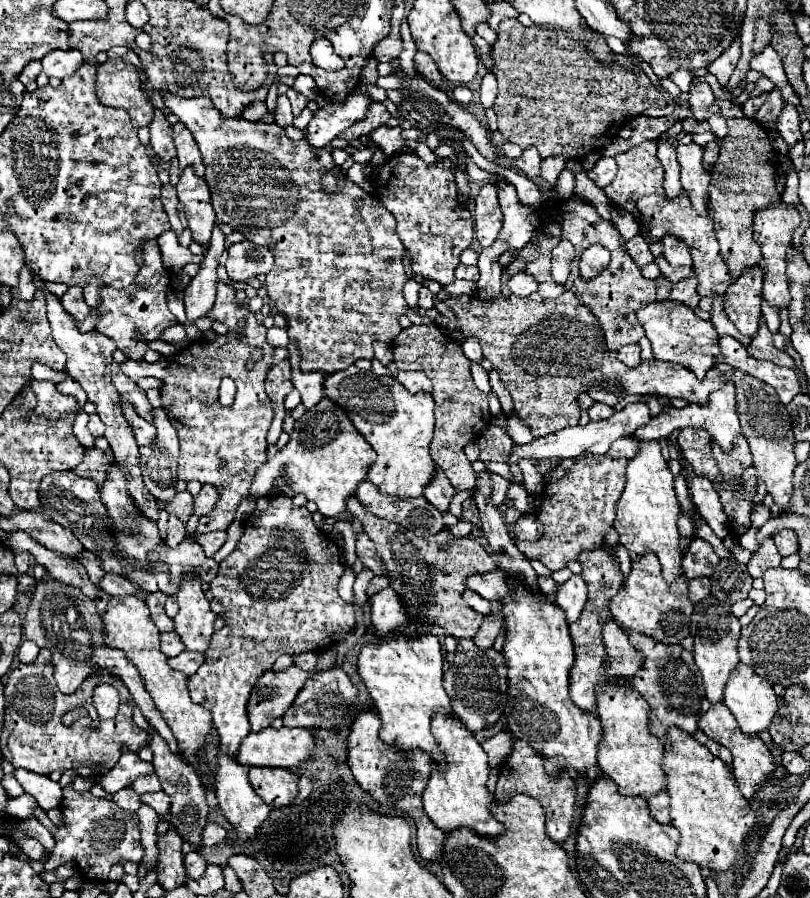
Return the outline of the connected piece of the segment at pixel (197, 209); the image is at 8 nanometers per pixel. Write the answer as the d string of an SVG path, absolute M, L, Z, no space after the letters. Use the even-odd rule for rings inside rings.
M187 167L181 173L177 193L179 201L183 203L185 217L193 233L193 241L205 247L211 239L211 229L215 225L215 215L213 215L215 211L211 205L211 193L209 187L205 185L205 179L197 177L193 167Z

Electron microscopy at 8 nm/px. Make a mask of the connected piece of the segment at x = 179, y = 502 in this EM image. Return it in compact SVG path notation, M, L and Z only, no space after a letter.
M181 491L181 493L175 493L175 497L169 503L157 501L157 507L161 511L167 511L171 515L177 515L183 523L187 523L187 519L193 513L193 495L189 491Z

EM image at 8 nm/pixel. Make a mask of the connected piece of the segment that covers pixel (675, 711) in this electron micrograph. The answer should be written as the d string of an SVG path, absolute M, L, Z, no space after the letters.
M623 629L623 631L629 637L629 643L643 655L643 667L631 677L629 683L635 691L643 695L643 699L651 707L649 731L661 741L665 741L665 733L671 725L687 733L695 733L699 715L703 715L711 703L705 697L703 679L693 661L693 653L683 649L681 645L665 645L665 643L653 641L645 633L637 633L631 629Z

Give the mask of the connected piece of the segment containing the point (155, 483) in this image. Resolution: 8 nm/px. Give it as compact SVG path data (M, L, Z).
M161 407L153 409L153 425L157 429L155 441L149 447L139 447L141 475L145 487L153 493L155 499L169 501L177 483L177 433Z

